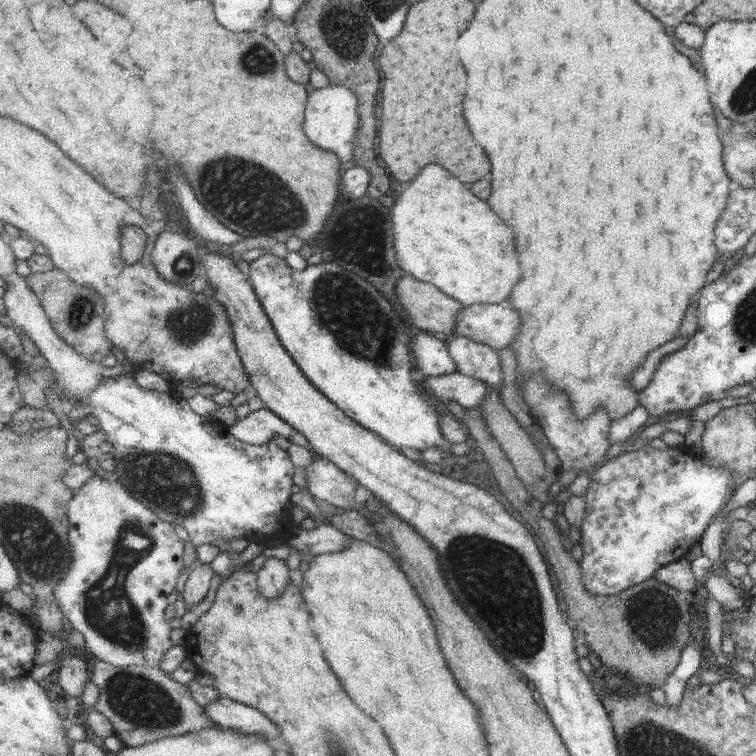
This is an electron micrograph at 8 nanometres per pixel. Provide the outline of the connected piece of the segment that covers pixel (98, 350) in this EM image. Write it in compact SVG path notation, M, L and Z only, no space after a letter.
M55 269L49 272L31 273L26 277L29 288L41 301L55 332L81 356L99 363L103 358L113 354L111 340L107 340L107 308L105 300L93 288L75 284L67 272Z

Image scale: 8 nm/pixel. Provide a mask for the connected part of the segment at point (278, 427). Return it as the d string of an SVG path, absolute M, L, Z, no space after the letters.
M268 407L253 411L247 418L239 419L235 426L229 427L229 432L245 444L263 446L267 442L273 442L275 436L284 436L291 443L312 448L304 434Z

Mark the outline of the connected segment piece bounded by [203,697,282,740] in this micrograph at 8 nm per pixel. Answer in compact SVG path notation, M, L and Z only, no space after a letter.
M226 697L217 698L203 710L215 724L223 728L233 728L247 734L259 734L267 740L275 740L277 736L282 735L281 728L267 714Z

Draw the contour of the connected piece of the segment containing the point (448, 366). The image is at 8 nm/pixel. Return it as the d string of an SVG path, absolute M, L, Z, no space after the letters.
M424 331L415 336L415 360L419 372L428 377L449 375L457 371L442 337Z

